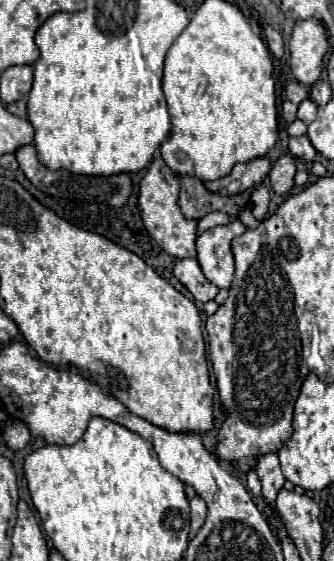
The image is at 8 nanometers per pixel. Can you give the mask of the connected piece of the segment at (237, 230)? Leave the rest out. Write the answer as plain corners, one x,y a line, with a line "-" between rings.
234,219
230,225
214,227
202,233
196,239
198,247
198,263
210,283
216,287
228,289
234,279
234,255
232,255
232,239
242,235
246,225

